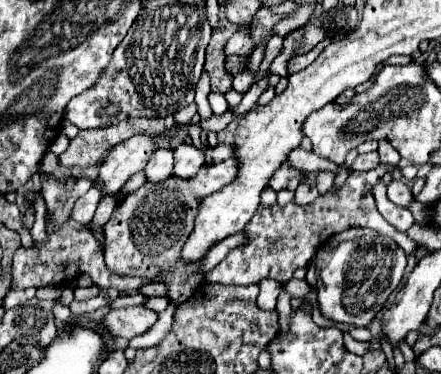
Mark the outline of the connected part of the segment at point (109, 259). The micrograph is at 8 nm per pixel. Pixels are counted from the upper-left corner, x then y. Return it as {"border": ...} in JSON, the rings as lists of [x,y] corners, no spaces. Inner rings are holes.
{"border":[[[231,157],[217,165],[203,165],[191,179],[179,179],[173,175],[161,185],[145,183],[135,193],[129,193],[103,225],[107,269],[115,275],[147,279],[157,279],[157,275],[163,273],[161,281],[169,285],[169,299],[173,305],[187,301],[189,295],[193,295],[193,291],[205,281],[201,273],[203,259],[183,263],[181,249],[193,231],[193,221],[201,201],[231,183],[237,177],[237,169],[239,163],[235,157]]]}

